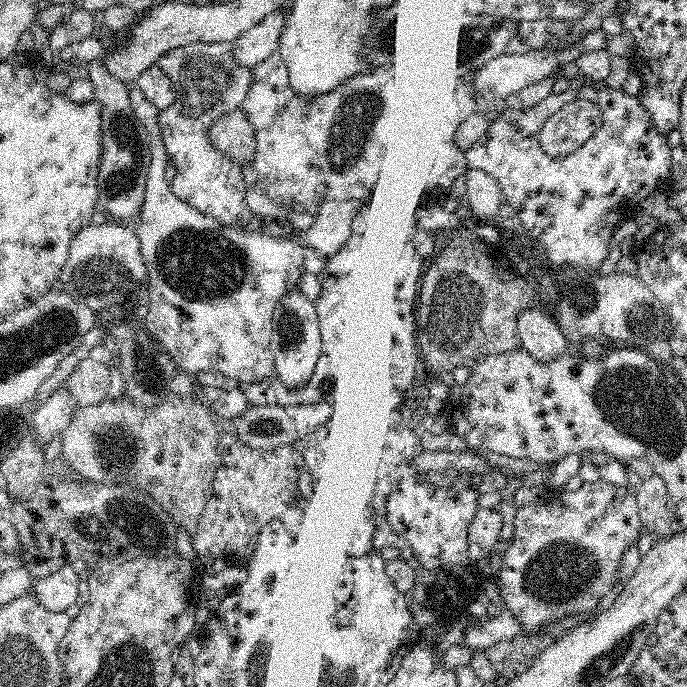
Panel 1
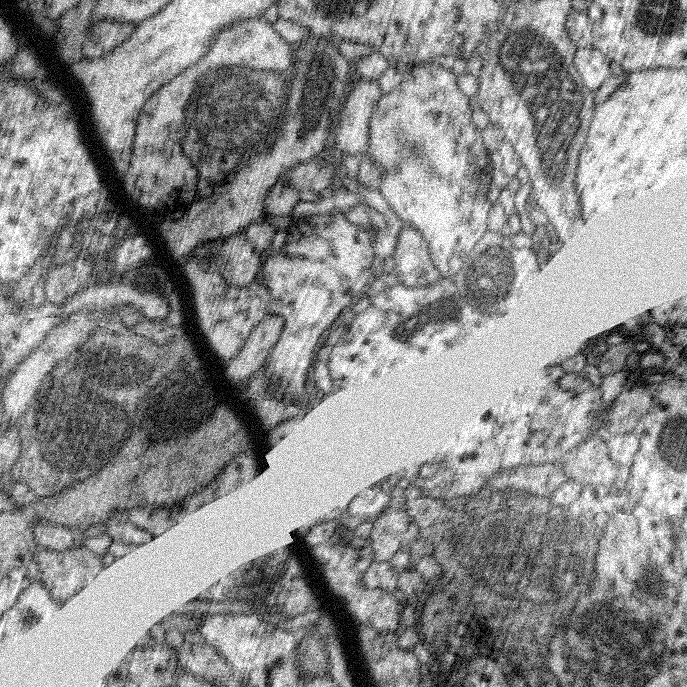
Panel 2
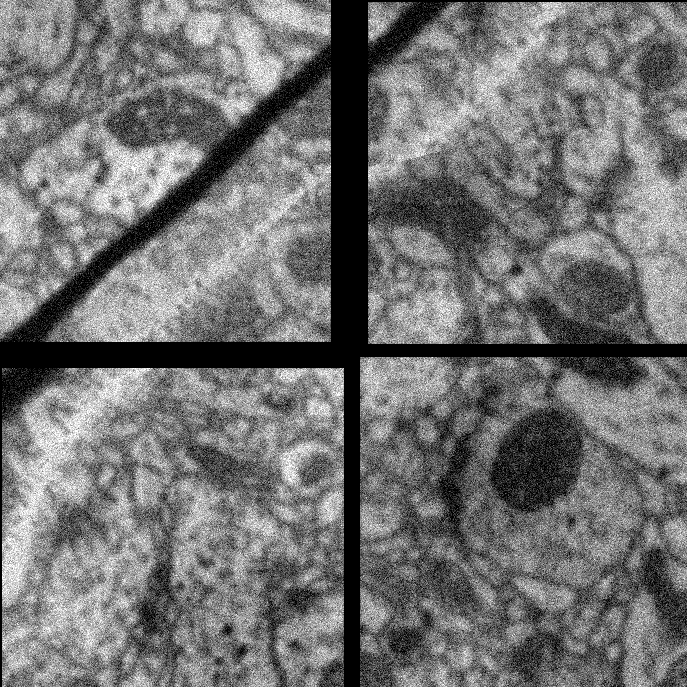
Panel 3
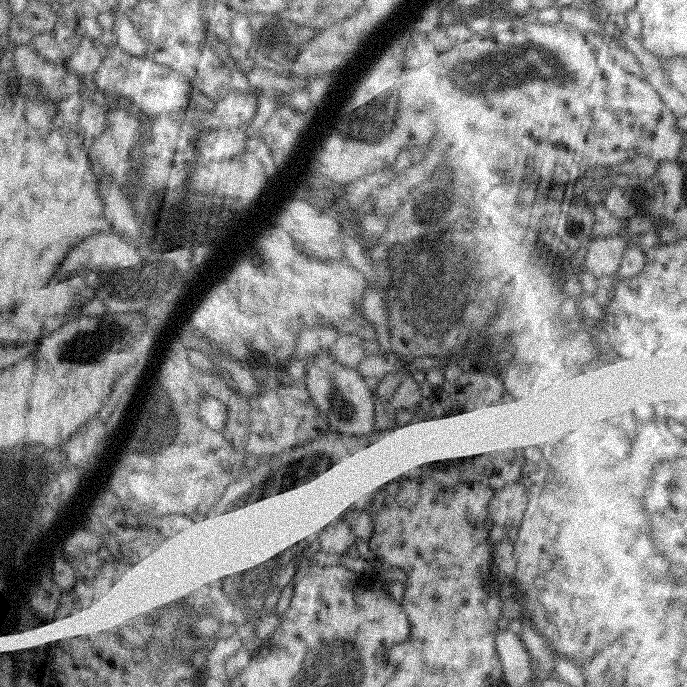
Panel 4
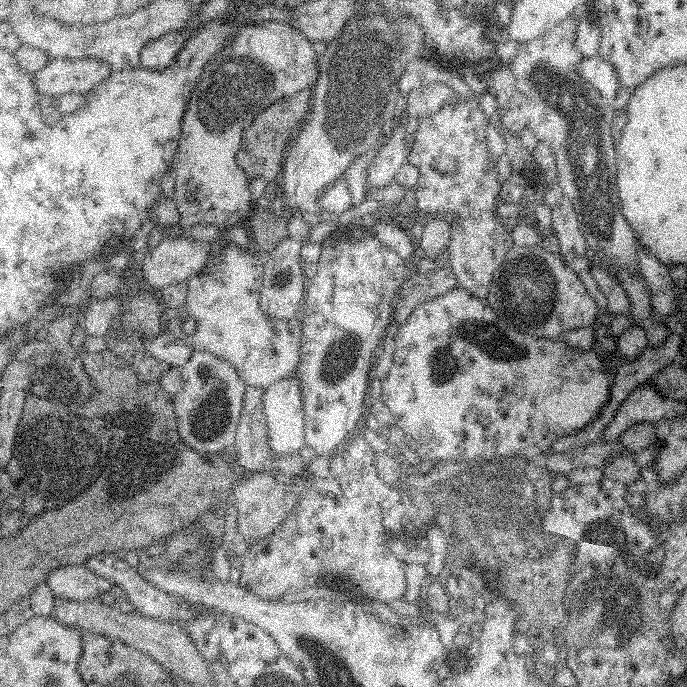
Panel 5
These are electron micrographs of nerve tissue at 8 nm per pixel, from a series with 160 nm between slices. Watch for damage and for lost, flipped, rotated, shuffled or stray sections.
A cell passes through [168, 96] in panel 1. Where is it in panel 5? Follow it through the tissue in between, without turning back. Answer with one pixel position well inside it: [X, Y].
[160, 54]

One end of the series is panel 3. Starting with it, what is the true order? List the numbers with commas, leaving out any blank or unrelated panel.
3, 4, 1, 5, 2

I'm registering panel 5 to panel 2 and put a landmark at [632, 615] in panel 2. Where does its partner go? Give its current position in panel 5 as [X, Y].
[622, 580]

